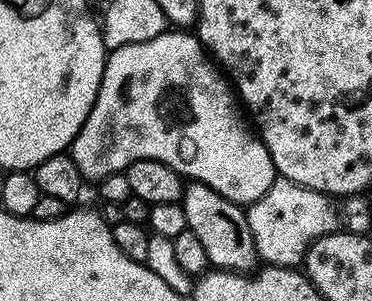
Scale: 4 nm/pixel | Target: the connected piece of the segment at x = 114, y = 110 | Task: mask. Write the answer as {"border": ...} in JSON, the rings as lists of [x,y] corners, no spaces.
{"border":[[[167,29],[164,30],[160,36],[154,37],[153,40],[122,45],[120,48],[114,48],[107,52],[104,60],[102,81],[100,82],[98,93],[96,94],[96,100],[90,109],[90,113],[86,117],[86,121],[82,125],[82,129],[74,137],[74,141],[70,148],[70,154],[76,166],[81,169],[97,167],[100,173],[124,173],[127,172],[128,166],[130,166],[131,163],[134,161],[142,161],[143,159],[162,161],[166,165],[170,165],[170,169],[177,171],[185,180],[206,185],[210,189],[222,193],[222,197],[226,197],[230,201],[234,201],[241,205],[247,205],[254,201],[258,201],[258,197],[262,197],[262,193],[266,193],[266,191],[270,189],[277,177],[277,173],[276,166],[270,157],[270,153],[266,149],[266,145],[260,140],[259,134],[246,122],[245,116],[243,114],[240,116],[239,113],[236,112],[236,107],[238,108],[238,99],[234,94],[233,88],[230,86],[229,80],[221,74],[217,64],[206,54],[206,48],[204,44],[200,42],[199,38],[197,38],[195,34],[189,33],[184,29]]]}

